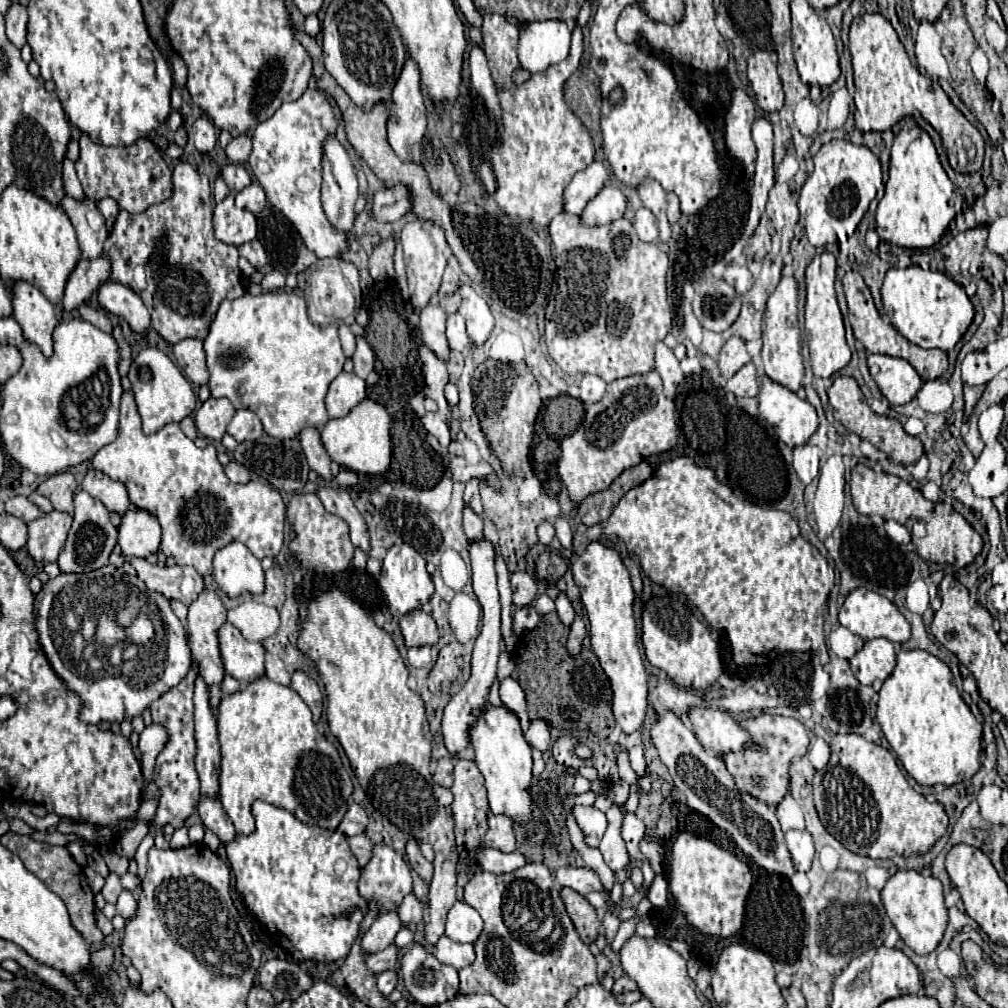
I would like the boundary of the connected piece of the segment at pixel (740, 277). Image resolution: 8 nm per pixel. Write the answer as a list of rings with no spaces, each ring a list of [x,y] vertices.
[[[735,264],[727,266],[727,270],[725,270],[725,274],[723,274],[723,280],[725,280],[727,284],[731,284],[737,294],[745,294],[745,292],[749,292],[751,286],[753,286],[753,276],[751,276],[751,272],[749,272],[747,268],[735,266]]]

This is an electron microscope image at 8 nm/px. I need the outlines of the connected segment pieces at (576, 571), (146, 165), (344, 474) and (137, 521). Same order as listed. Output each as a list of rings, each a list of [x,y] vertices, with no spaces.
[[[593,540],[585,552],[571,564],[575,584],[581,590],[581,602],[589,616],[589,636],[593,652],[597,654],[613,688],[613,714],[623,732],[635,732],[647,712],[647,672],[637,648],[637,630],[633,616],[633,586],[629,572],[619,552],[605,544],[605,540]]]
[[[83,134],[79,146],[81,156],[75,166],[83,190],[91,200],[111,196],[117,200],[119,208],[125,208],[127,212],[143,212],[147,206],[171,196],[171,168],[151,140],[139,138],[131,146],[103,146],[91,142],[89,136]]]
[[[341,468],[341,472],[335,476],[335,482],[341,486],[341,488],[349,488],[349,486],[353,486],[353,484],[357,484],[357,474],[355,472],[351,472],[351,470],[347,470],[347,468]]]
[[[131,506],[119,524],[117,544],[125,556],[145,558],[159,550],[161,542],[161,526],[153,514]]]

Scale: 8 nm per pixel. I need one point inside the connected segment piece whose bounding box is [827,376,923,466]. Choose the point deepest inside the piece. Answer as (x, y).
(849, 405)

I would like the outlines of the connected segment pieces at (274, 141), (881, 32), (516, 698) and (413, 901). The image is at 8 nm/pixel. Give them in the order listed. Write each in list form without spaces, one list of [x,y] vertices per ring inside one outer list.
[[[305,90],[295,102],[285,102],[273,118],[261,122],[253,134],[249,168],[263,186],[267,200],[281,210],[317,258],[339,258],[347,250],[347,236],[333,228],[321,208],[321,156],[323,140],[335,134],[337,120],[321,90]]]
[[[881,14],[855,16],[849,30],[849,52],[855,74],[855,126],[863,132],[889,130],[915,110],[941,134],[947,158],[957,172],[977,172],[983,164],[983,136],[953,106],[939,82],[923,76],[909,60],[891,22]]]
[[[507,678],[507,680],[501,682],[499,694],[501,694],[501,700],[503,700],[511,710],[517,712],[517,716],[519,716],[519,720],[521,720],[521,730],[527,732],[527,728],[529,728],[529,716],[527,716],[525,694],[523,694],[521,686],[519,686],[513,678]]]
[[[409,894],[403,902],[401,902],[401,906],[399,906],[399,918],[401,918],[401,926],[405,928],[407,924],[411,924],[411,922],[419,922],[421,918],[423,918],[423,904],[413,896],[413,894]]]

